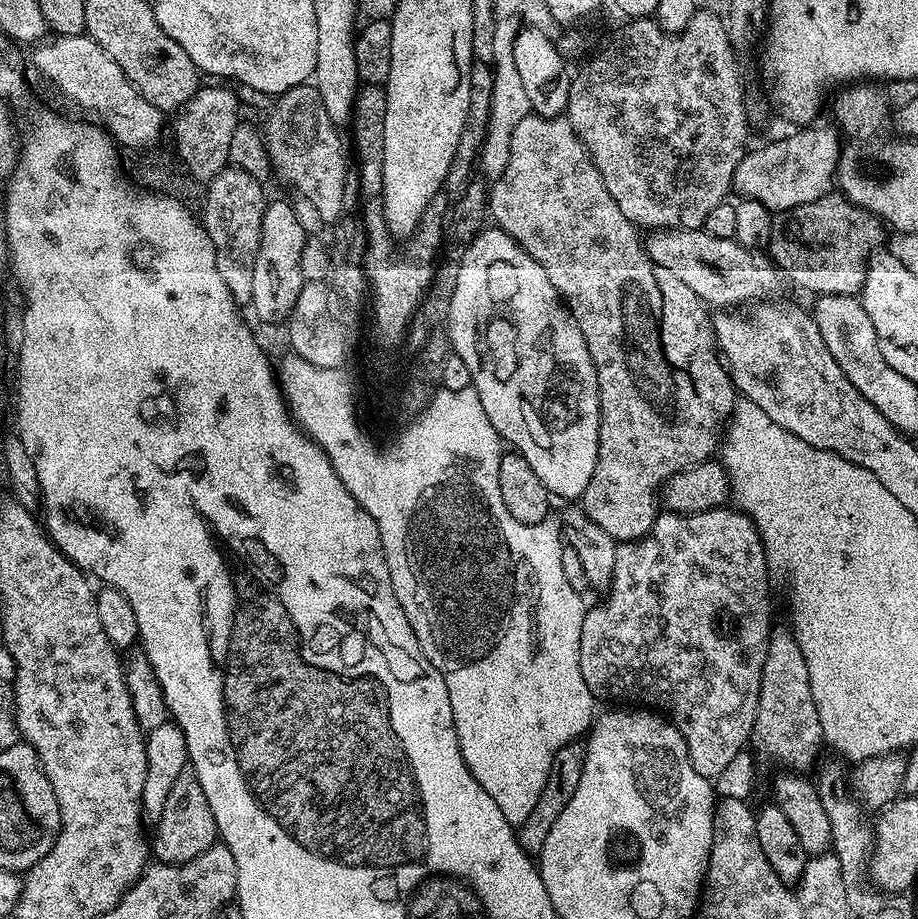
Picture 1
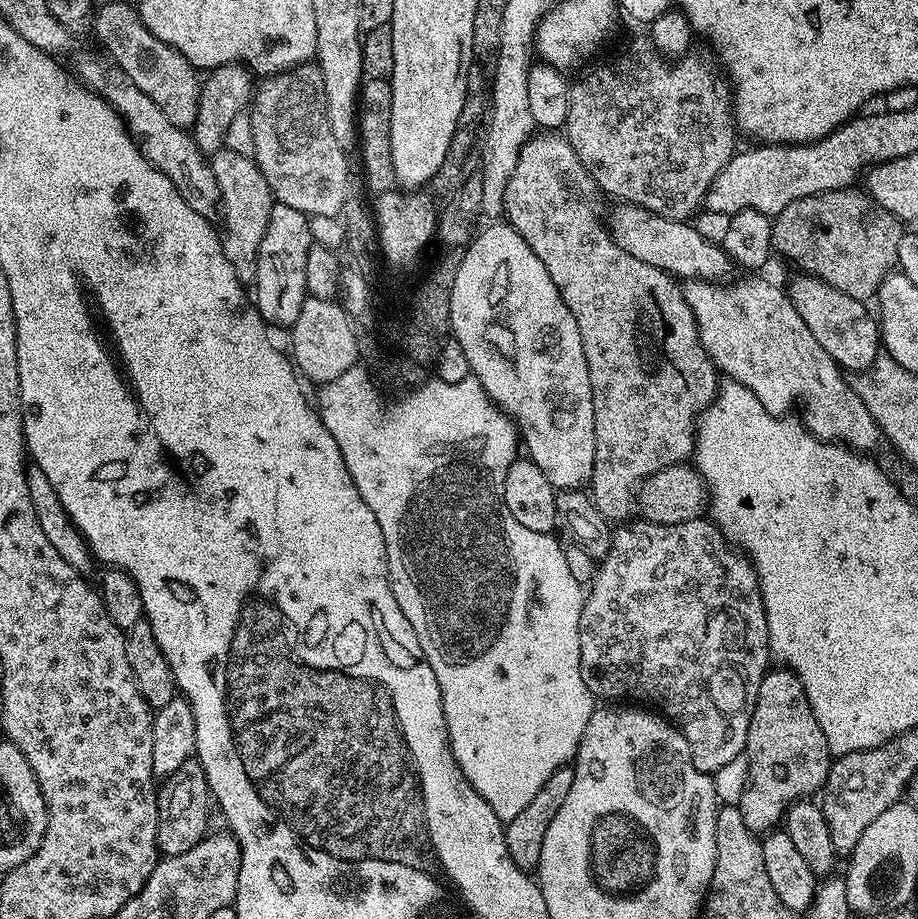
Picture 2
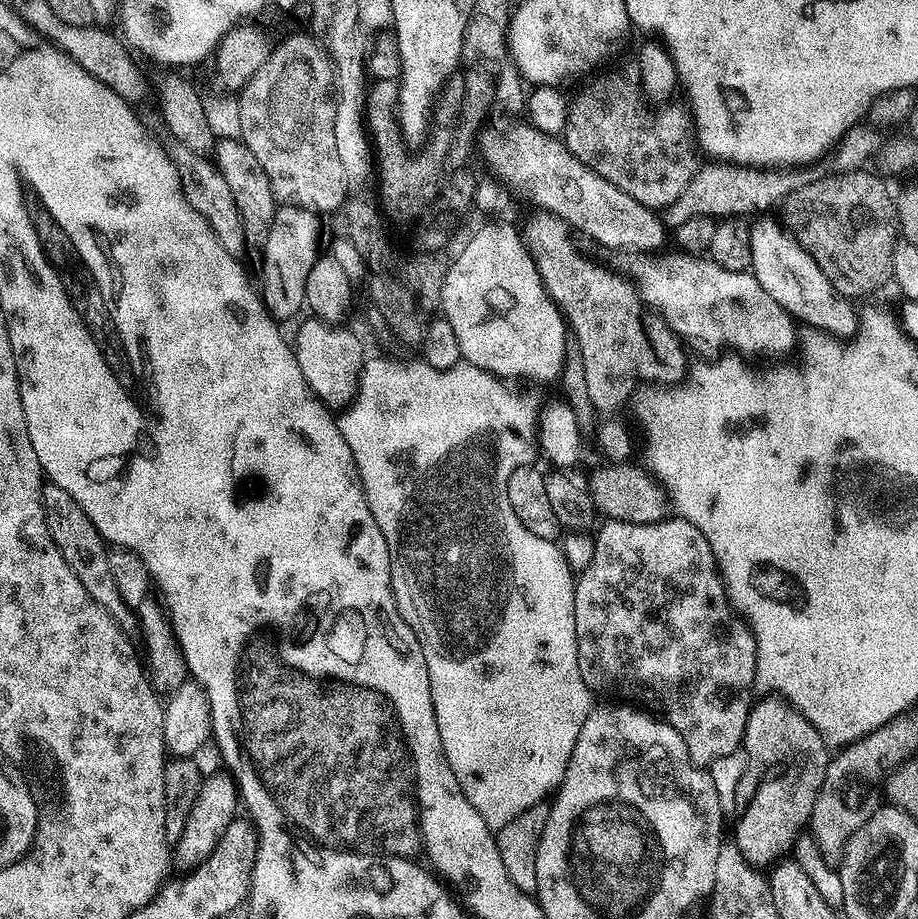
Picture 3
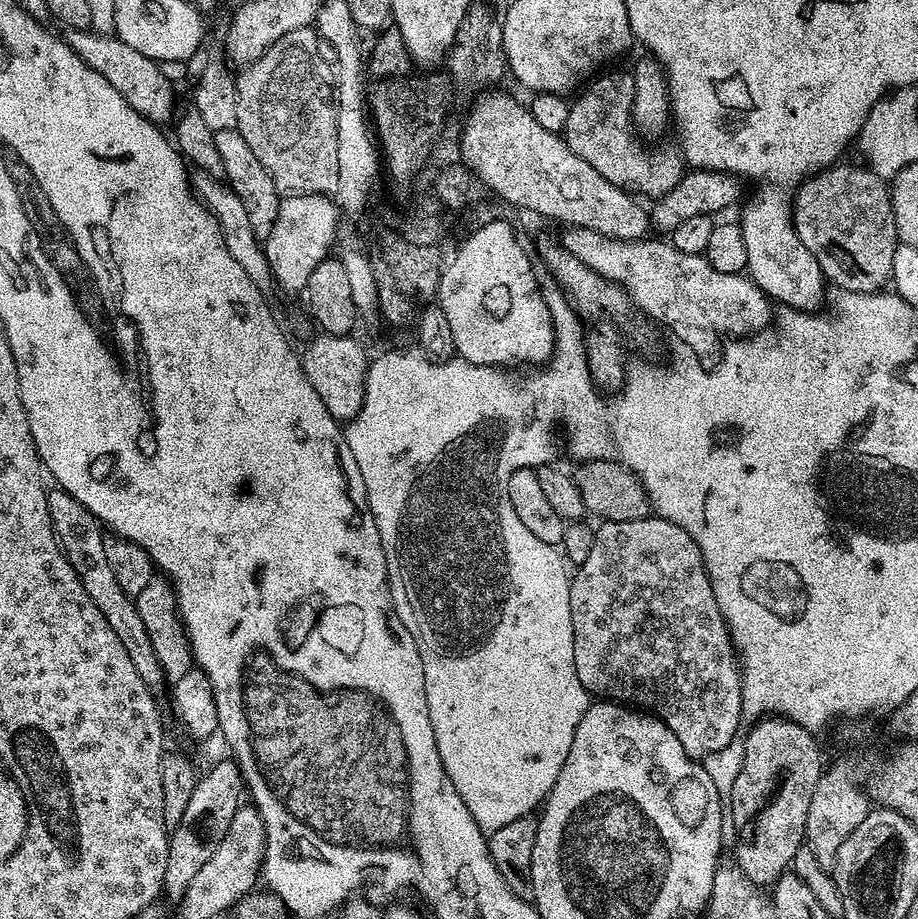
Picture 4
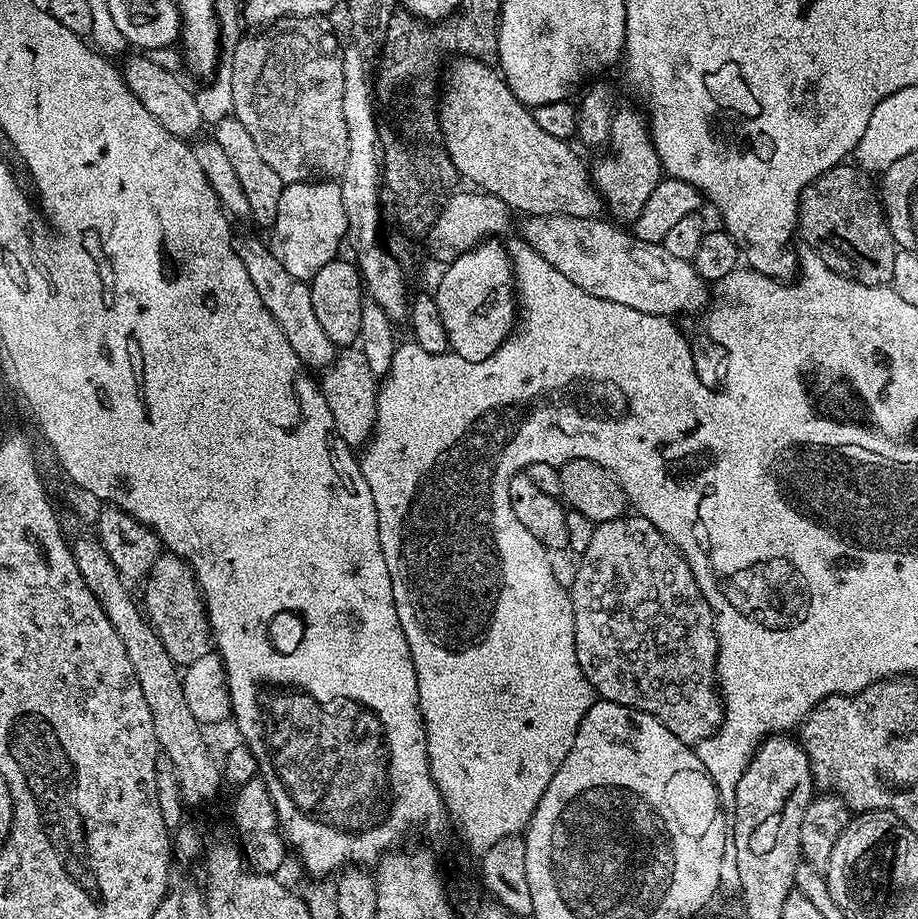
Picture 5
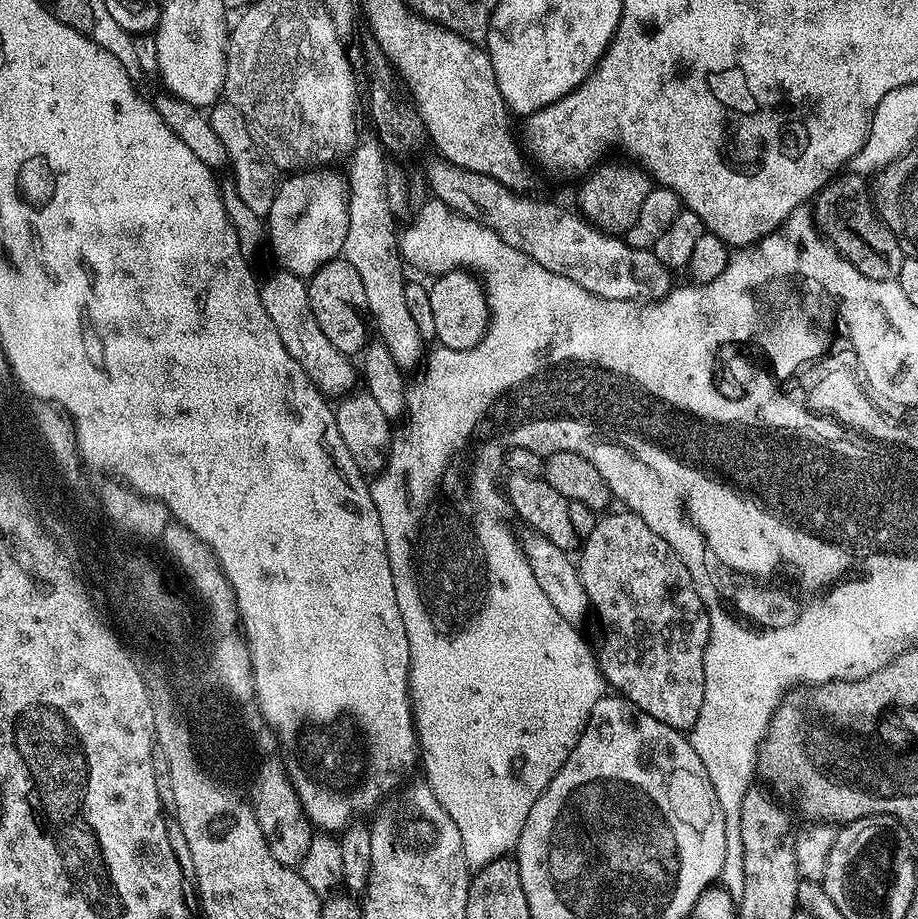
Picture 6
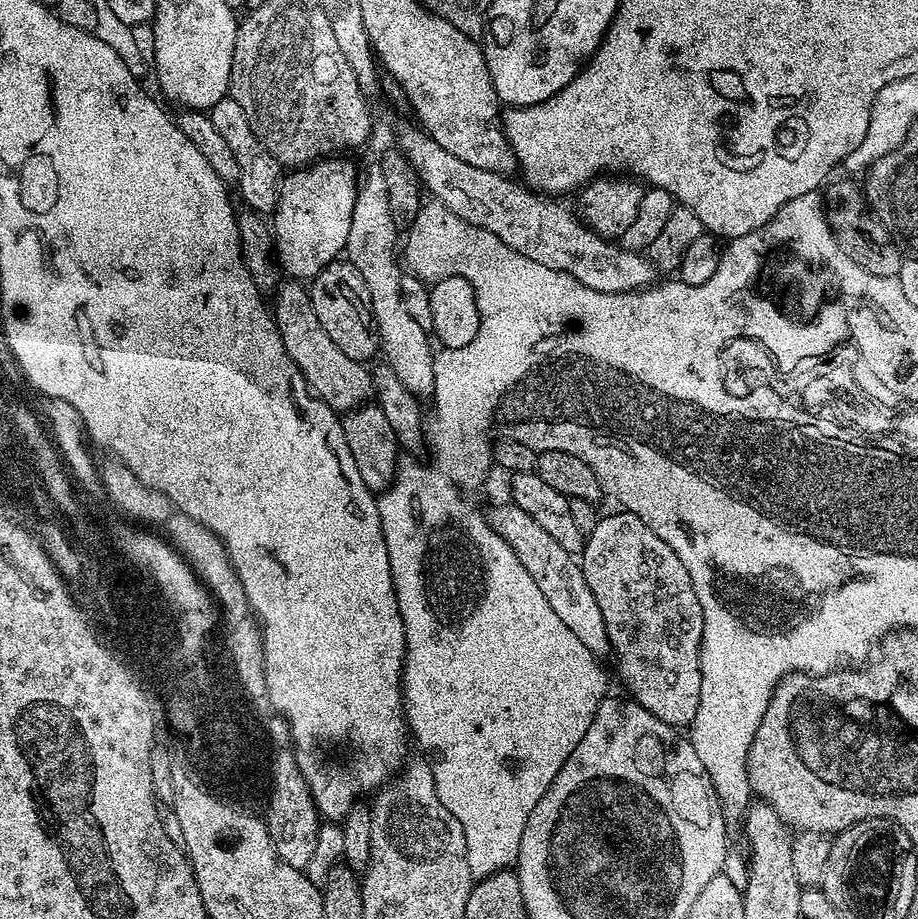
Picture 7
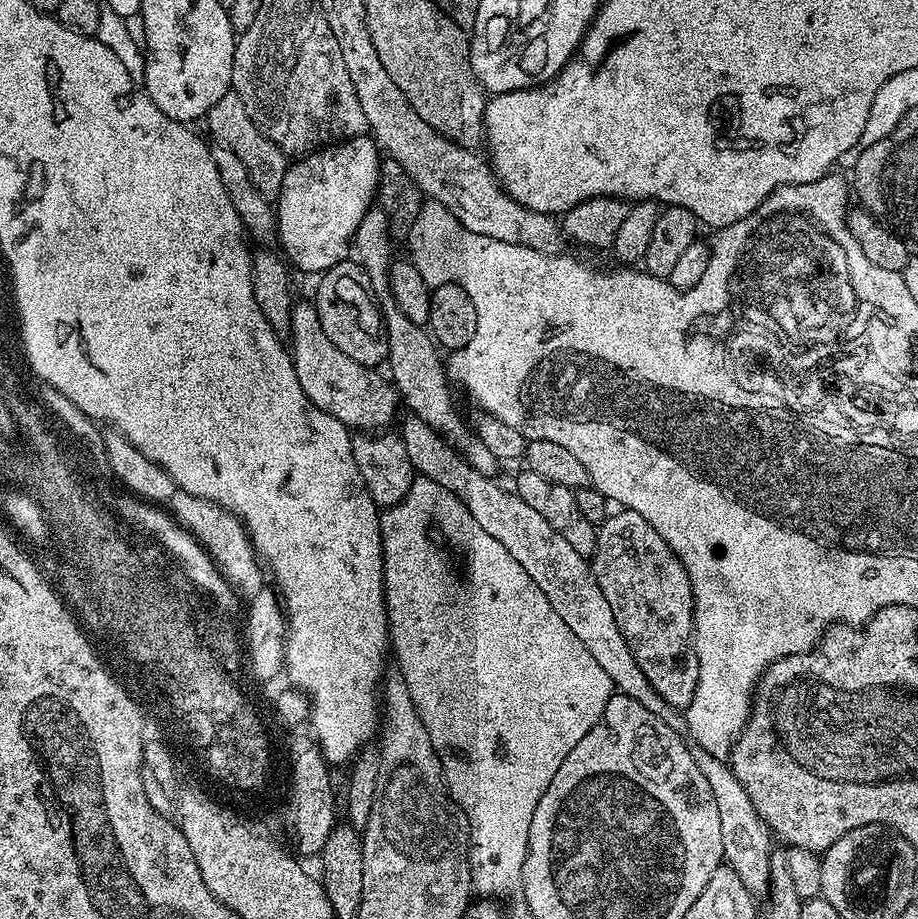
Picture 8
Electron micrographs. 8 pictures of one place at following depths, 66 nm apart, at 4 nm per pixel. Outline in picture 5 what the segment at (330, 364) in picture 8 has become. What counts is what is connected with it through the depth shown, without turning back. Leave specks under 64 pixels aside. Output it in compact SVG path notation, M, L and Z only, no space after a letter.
M237 235L232 245L238 258L242 258L246 266L246 274L250 274L250 282L254 282L254 290L258 290L258 298L262 298L274 322L278 322L282 334L286 334L286 342L290 342L294 354L298 354L298 358L309 369L327 368L336 359L338 348L330 342L330 338L326 338L326 330L322 330L318 317L314 315L311 287L305 281L294 278L294 274L287 272L282 262L274 258L271 247L265 241L263 244L258 237Z

